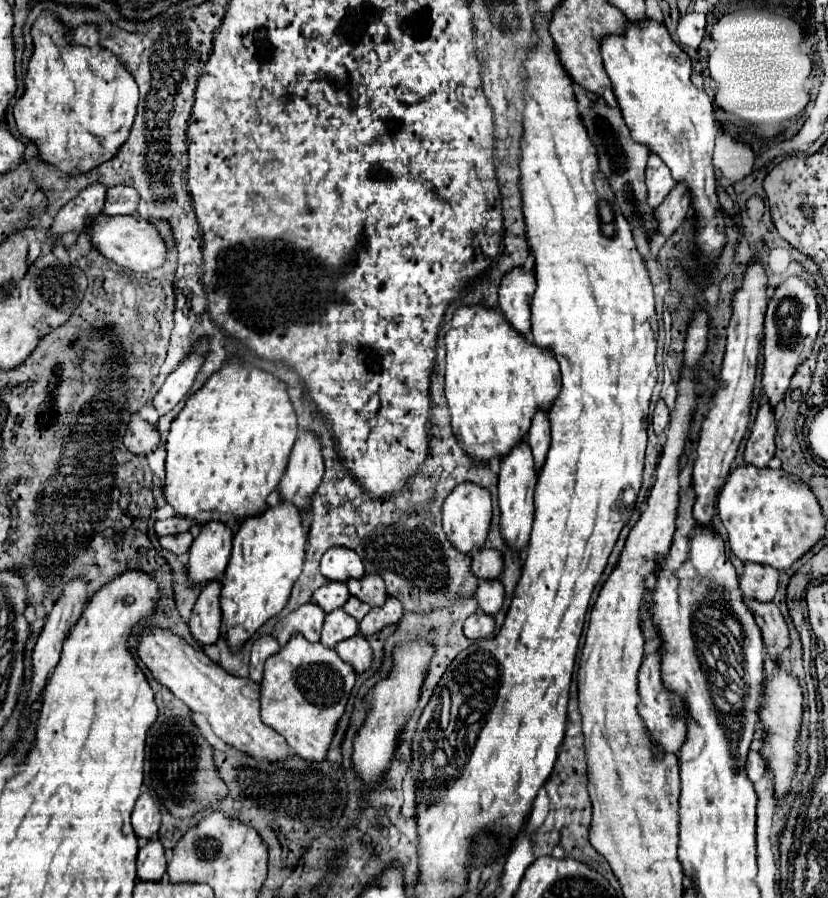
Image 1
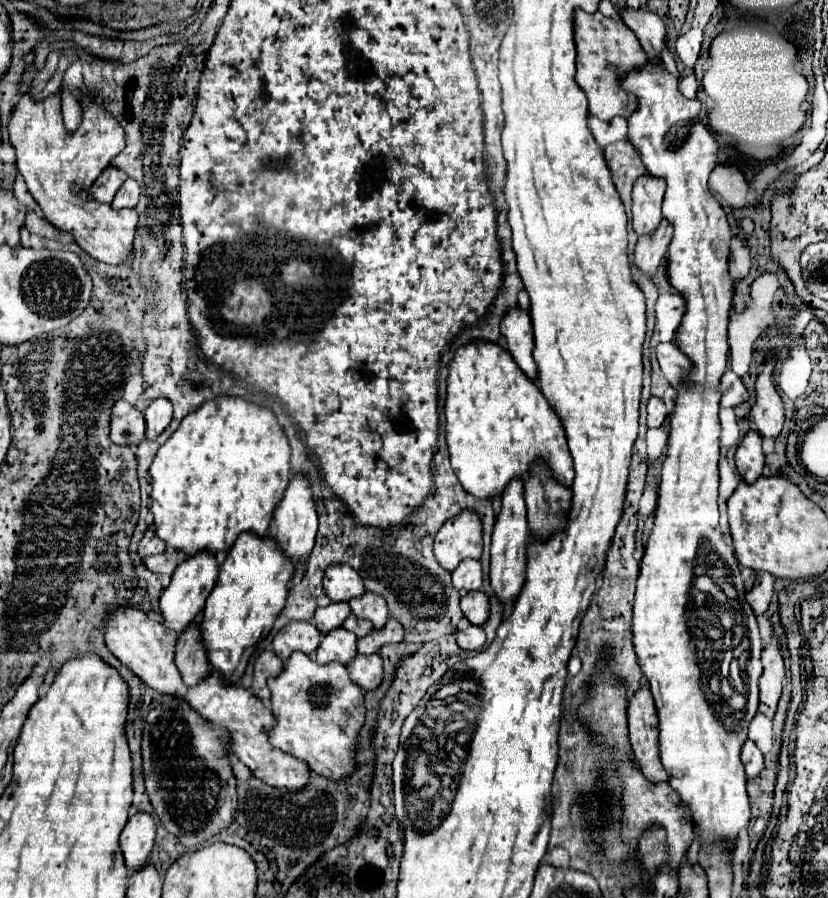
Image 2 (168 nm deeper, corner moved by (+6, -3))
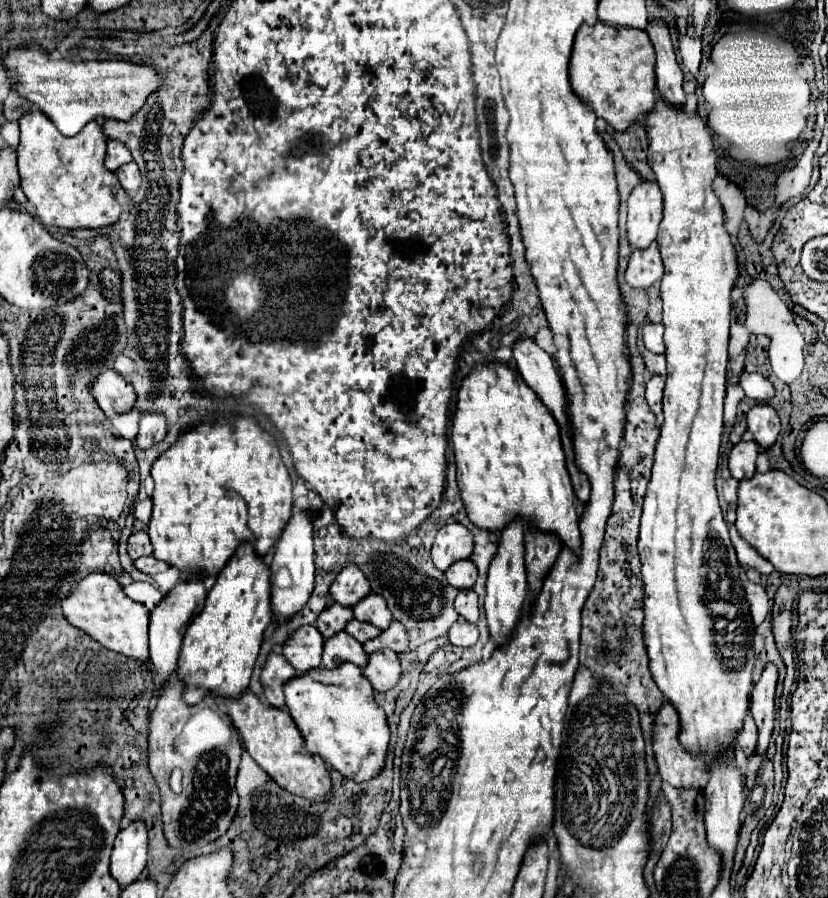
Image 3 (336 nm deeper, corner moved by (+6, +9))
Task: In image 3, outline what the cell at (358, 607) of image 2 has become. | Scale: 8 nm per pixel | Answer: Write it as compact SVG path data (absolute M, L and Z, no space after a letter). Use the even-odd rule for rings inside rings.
M370 593L366 595L362 601L358 601L358 605L352 607L354 609L354 617L358 621L366 621L372 623L380 629L386 629L392 621L392 613L388 611L386 599L378 597L378 593Z

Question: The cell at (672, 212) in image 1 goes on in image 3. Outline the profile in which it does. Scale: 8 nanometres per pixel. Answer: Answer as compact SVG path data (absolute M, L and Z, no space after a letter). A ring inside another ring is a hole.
M652 241L652 245L648 245L646 249L634 249L626 269L626 281L630 287L646 289L652 283L660 281L662 275L664 275L664 263L656 241Z

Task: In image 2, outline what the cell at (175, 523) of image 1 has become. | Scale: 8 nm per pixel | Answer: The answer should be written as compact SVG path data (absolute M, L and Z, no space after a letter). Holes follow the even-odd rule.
M152 529L146 531L146 535L142 537L142 541L138 543L138 555L146 557L146 555L156 555L162 553L166 549L166 545L156 537L156 533Z

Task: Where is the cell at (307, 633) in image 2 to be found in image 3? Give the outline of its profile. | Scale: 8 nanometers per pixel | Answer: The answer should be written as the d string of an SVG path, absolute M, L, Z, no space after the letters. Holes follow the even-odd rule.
M302 625L288 637L288 641L282 647L282 655L296 671L304 673L322 665L322 641L324 639L314 625Z

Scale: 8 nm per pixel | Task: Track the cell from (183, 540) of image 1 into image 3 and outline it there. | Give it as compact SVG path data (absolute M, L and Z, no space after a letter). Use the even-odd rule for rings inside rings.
M154 555L140 557L140 559L136 559L136 561L134 561L134 565L136 565L140 571L146 571L146 573L150 573L150 575L156 575L156 573L160 573L160 571L166 571L166 569L168 569L166 561L158 561Z

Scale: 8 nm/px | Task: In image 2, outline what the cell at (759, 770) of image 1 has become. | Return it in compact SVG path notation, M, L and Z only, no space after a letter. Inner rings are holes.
M750 739L742 747L742 763L746 767L748 779L754 779L764 769L764 757L762 757L760 749L754 745L754 741L750 741Z

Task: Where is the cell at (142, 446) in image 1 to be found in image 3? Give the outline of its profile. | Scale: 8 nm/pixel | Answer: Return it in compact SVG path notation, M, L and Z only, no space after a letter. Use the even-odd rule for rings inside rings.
M112 369L100 373L100 377L94 381L92 395L108 417L132 411L136 401L136 393L130 381L126 381L122 375L118 375Z

